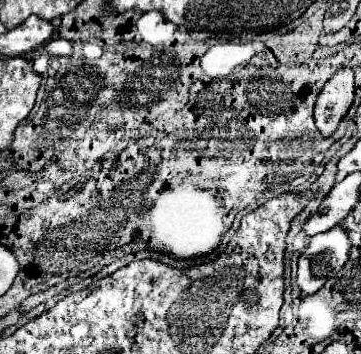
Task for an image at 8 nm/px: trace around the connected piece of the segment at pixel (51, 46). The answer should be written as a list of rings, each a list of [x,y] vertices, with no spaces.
[[[49,40],[45,46],[39,46],[33,50],[33,54],[53,54],[53,56],[69,56],[71,54],[71,44],[67,40]]]

